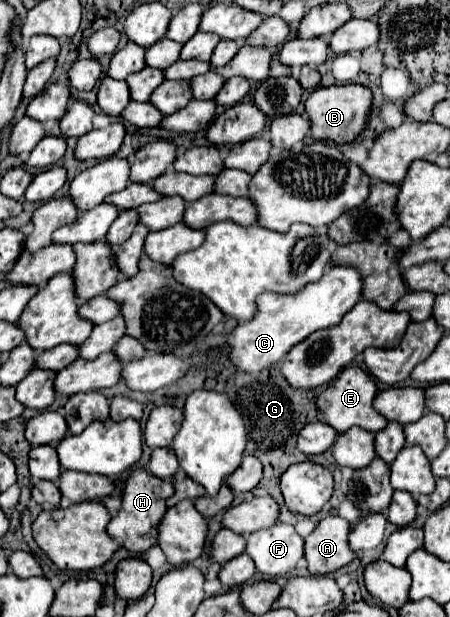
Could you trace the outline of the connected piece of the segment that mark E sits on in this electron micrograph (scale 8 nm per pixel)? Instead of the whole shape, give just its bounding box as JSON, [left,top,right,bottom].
[316,367,386,433]

